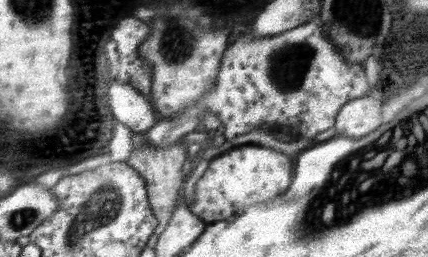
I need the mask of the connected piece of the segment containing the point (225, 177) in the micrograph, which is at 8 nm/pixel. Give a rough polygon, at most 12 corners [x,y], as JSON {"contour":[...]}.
{"contour":[[233,146],[188,208],[207,225],[288,191],[287,153]]}

